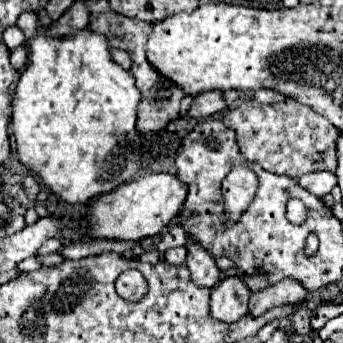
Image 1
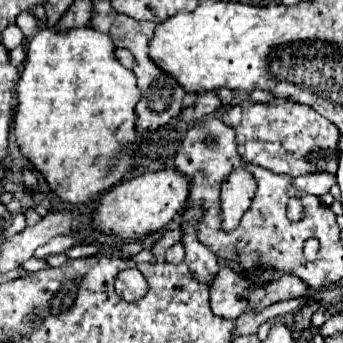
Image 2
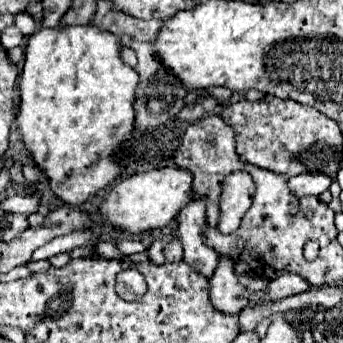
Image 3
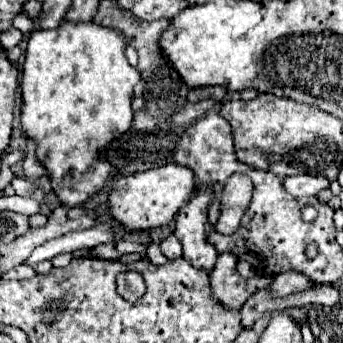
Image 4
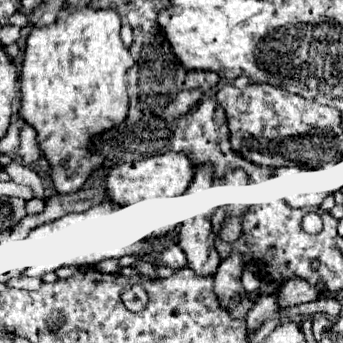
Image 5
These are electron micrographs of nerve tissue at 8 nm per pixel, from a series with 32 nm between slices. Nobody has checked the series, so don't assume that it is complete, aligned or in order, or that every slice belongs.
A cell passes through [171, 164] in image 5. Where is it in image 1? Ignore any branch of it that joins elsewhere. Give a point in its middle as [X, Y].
[142, 208]

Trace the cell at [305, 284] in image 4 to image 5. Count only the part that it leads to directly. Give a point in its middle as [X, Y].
[297, 291]

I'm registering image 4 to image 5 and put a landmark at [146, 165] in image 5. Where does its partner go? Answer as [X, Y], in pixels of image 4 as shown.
[149, 175]

